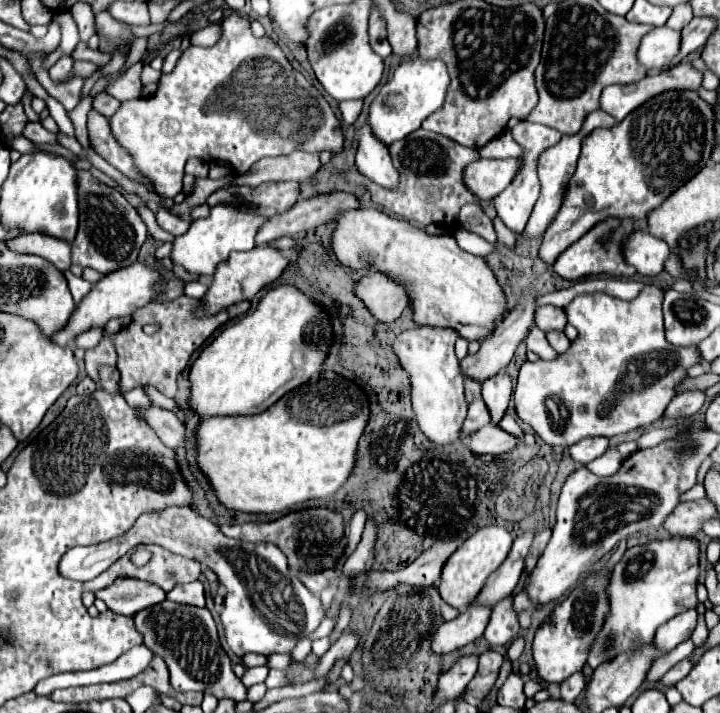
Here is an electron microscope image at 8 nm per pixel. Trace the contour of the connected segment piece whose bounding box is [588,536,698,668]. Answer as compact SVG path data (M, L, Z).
M674 536L670 540L654 540L644 546L628 548L622 560L612 568L612 576L606 584L610 610L590 646L588 666L598 668L606 660L652 644L660 624L696 606L696 578L698 542L692 538Z

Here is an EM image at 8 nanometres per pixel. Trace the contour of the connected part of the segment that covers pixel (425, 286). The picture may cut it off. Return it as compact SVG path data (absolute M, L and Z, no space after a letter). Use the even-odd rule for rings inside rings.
M358 208L338 216L336 230L332 234L332 248L342 266L360 270L374 268L384 274L394 274L396 278L410 284L414 320L422 326L446 326L456 328L456 332L466 340L484 340L488 332L494 330L496 322L504 316L504 292L496 282L492 270L486 266L484 258L472 256L458 248L454 236L430 236L422 228L416 228L404 220L390 218L376 208Z

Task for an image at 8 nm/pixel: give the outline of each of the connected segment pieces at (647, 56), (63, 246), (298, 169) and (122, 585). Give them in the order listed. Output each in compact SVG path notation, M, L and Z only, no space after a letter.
M652 28L642 36L636 60L644 68L662 68L668 64L680 50L680 32L670 28Z
M32 232L32 234L22 234L22 236L18 236L14 240L6 240L6 242L8 242L8 248L12 248L16 252L36 254L36 256L50 260L60 272L66 272L72 266L72 244L68 240Z
M296 150L288 156L276 158L262 158L252 166L246 176L236 176L234 184L246 186L260 186L264 182L278 182L278 180L306 180L322 168L318 152L304 152Z
M120 578L112 586L96 592L96 598L104 600L112 612L134 616L142 608L150 608L154 604L164 602L166 592L160 586L154 586L142 580Z

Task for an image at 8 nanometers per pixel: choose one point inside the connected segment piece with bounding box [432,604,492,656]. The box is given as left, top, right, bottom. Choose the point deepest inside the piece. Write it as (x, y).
(471, 624)

